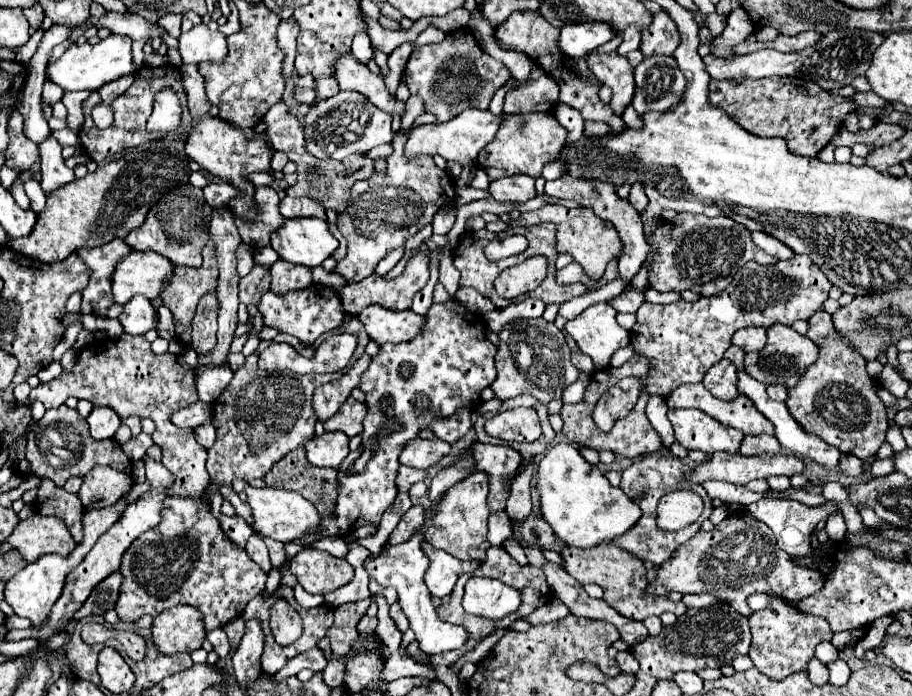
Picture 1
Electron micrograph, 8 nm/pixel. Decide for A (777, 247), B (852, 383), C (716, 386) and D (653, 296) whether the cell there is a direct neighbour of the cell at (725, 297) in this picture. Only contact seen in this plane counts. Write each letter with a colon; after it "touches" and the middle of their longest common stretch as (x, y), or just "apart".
A: touches (786, 259)
B: touches (813, 314)
C: touches (709, 368)
D: touches (662, 303)

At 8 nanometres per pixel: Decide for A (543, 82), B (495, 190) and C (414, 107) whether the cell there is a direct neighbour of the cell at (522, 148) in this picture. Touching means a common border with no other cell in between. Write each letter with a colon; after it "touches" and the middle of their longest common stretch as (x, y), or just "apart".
A: touches (526, 112)
B: touches (514, 174)
C: apart

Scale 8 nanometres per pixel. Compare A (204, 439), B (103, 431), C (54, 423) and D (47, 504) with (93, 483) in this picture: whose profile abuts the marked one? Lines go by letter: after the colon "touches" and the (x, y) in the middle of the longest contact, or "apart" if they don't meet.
A: apart
B: apart
C: touches (110, 467)
D: touches (80, 501)

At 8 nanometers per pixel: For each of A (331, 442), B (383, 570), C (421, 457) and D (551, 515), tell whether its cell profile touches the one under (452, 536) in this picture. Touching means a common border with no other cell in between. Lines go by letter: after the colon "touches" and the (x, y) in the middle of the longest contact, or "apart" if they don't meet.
A: apart
B: touches (424, 534)
C: apart
D: apart

